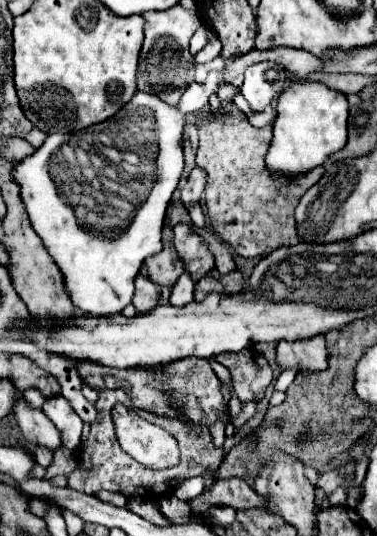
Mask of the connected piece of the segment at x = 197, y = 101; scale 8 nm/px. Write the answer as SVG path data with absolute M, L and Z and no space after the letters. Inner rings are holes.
M211 71L207 75L205 83L191 83L185 89L185 93L183 93L183 97L181 97L181 101L179 101L177 107L183 113L193 113L193 111L203 109L207 105L209 97L217 93L217 89L219 89L221 83L223 83L223 77L219 77L219 71Z

